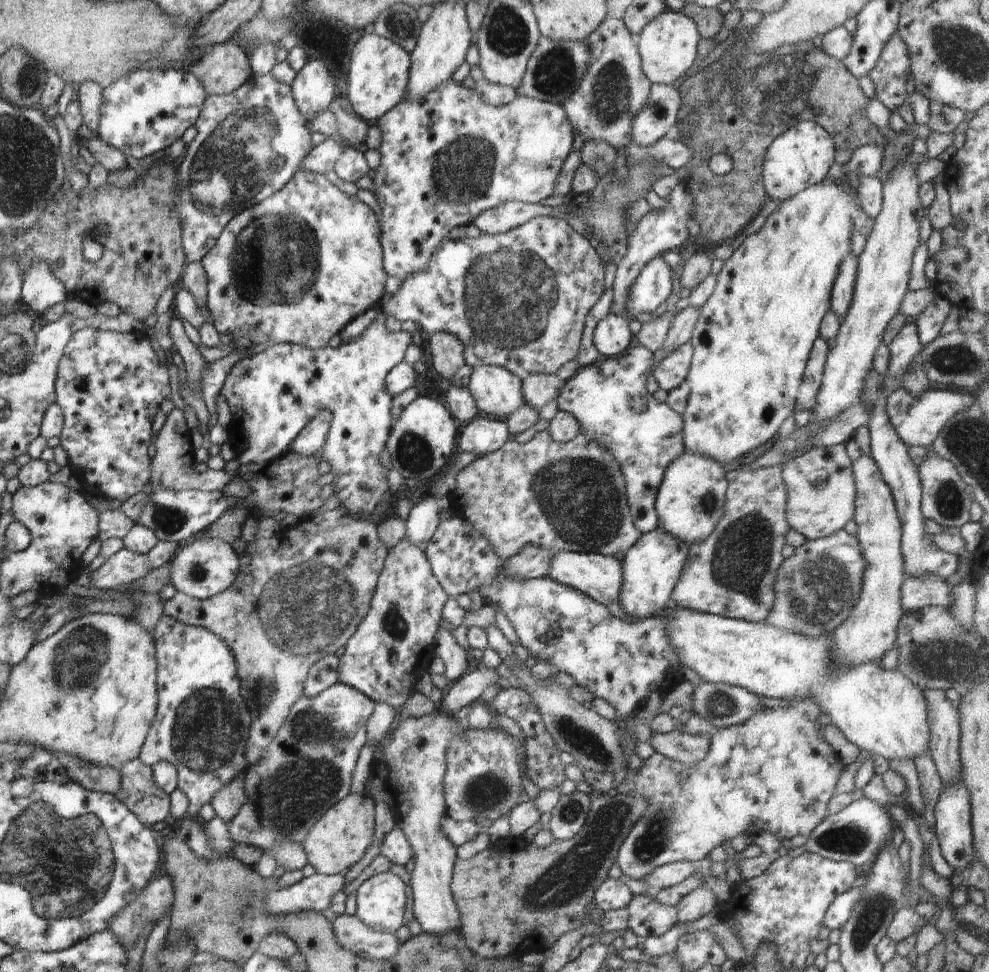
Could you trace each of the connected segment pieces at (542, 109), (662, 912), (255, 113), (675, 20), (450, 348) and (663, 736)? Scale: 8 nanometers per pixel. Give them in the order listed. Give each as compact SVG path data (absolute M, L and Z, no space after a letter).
M450 77L438 88L430 91L423 99L404 98L394 108L384 113L374 122L382 132L379 151L381 154L379 168L375 170L373 194L382 210L381 218L381 245L383 250L383 267L388 276L406 279L409 276L421 273L429 267L431 255L439 248L441 240L448 236L450 230L456 230L456 226L466 227L475 222L475 218L484 211L497 207L506 201L522 201L523 203L539 203L540 200L551 196L560 174L562 165L572 150L575 132L571 122L566 116L565 110L556 103L549 103L525 96L516 96L510 104L497 107L484 102L474 88L469 89L462 83L457 83Z
M651 893L633 895L627 909L627 926L641 942L649 936L662 936L678 922L677 908L658 902Z
M272 73L262 75L252 75L240 88L227 95L208 95L202 103L200 114L195 122L197 134L189 145L186 145L184 155L178 162L177 178L179 194L174 202L174 207L177 208L178 215L181 216L181 244L185 257L188 263L201 262L202 257L207 255L207 252L214 246L216 239L221 235L224 227L240 212L247 208L252 208L255 204L260 204L264 199L276 194L287 186L287 183L294 178L296 171L300 170L299 164L301 160L313 149L311 135L304 116L297 109L291 86L278 81Z
M666 8L644 26L637 36L641 58L641 67L651 83L673 84L680 77L685 77L686 70L694 64L698 54L698 42L701 36L695 22L683 12Z
M435 332L429 334L428 344L436 372L442 378L452 380L454 371L465 363L462 343L453 334Z
M684 731L651 734L649 742L656 753L685 765L700 762L709 751L710 737L691 735Z

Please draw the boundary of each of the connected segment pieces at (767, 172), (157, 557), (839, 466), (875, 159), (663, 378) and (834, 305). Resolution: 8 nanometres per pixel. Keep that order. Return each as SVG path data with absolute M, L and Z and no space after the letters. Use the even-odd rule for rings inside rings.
M802 120L778 135L767 148L763 162L763 183L768 199L783 201L824 181L834 162L835 147L829 132L814 121Z
M158 541L143 555L122 547L116 554L110 555L100 568L91 572L91 582L103 591L119 589L170 562L180 547L177 542Z
M845 444L813 448L784 463L782 480L787 492L785 517L790 528L805 539L821 539L843 529L855 511L856 487L852 471L853 460L848 456Z
M878 143L859 146L850 160L843 166L845 174L856 173L858 176L878 176L883 161L885 147Z
M688 342L674 349L660 361L660 364L657 364L653 375L662 390L670 392L686 380L692 355L693 348Z
M851 251L840 265L839 273L834 281L831 292L831 309L840 322L848 314L848 309L853 299L857 270L857 257Z

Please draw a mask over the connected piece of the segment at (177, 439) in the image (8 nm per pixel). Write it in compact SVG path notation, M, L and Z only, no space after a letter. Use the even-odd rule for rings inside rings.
M176 407L167 415L162 429L154 442L156 454L152 457L152 492L162 489L172 489L175 491L201 490L210 492L220 492L231 479L225 470L216 471L209 469L208 472L198 473L195 470L194 448L191 441L192 430L186 426L184 413Z

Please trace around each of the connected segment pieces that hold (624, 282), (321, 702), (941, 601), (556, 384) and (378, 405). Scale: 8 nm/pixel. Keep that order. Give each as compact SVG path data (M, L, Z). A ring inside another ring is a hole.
M683 182L679 183L674 190L670 192L667 201L669 202L667 208L664 208L664 210L656 210L658 211L657 213L646 213L638 221L633 234L628 237L628 252L626 252L626 256L617 264L617 271L612 287L613 303L611 312L622 315L629 321L630 318L627 315L629 292L633 282L638 278L642 268L644 268L644 265L656 255L662 256L666 251L680 247L686 242L686 238L690 235L686 228L686 222L691 218L693 198L687 186Z
M338 681L313 697L302 695L288 711L284 724L267 746L266 758L247 765L241 777L247 801L237 815L226 822L232 840L272 853L284 841L302 843L317 820L339 800L350 793L352 772L358 754L367 742L366 723L376 703L356 688Z
M940 575L908 576L901 584L904 611L917 611L927 606L941 606L949 610L952 601L951 587Z
M546 373L528 375L521 382L523 399L527 405L539 411L542 406L551 400L557 400L565 382L566 380L558 378L557 375L548 375Z
M381 305L376 311L377 317L360 336L339 347L312 350L302 345L280 343L240 360L228 373L221 394L226 398L233 416L226 442L236 446L236 458L242 466L272 462L290 448L292 441L311 418L324 410L330 411L326 446L320 452L320 458L329 462L334 472L334 494L348 514L370 516L378 521L386 518L384 512L392 497L388 487L388 469L380 463L380 454L395 421L391 413L393 397L387 393L385 378L403 360L406 349L417 340L417 335L402 330L390 332L385 327Z

